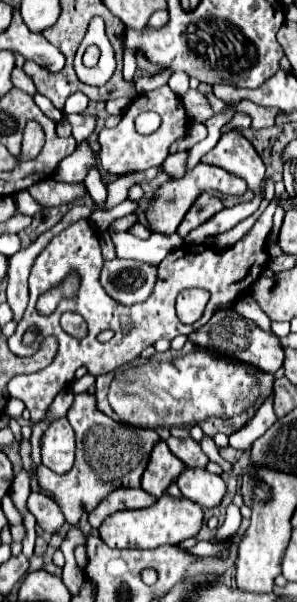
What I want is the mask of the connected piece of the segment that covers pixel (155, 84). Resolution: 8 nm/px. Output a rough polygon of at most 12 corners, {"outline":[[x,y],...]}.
{"outline":[[165,68],[155,76],[141,76],[137,92],[145,94],[167,84],[173,70]]}

